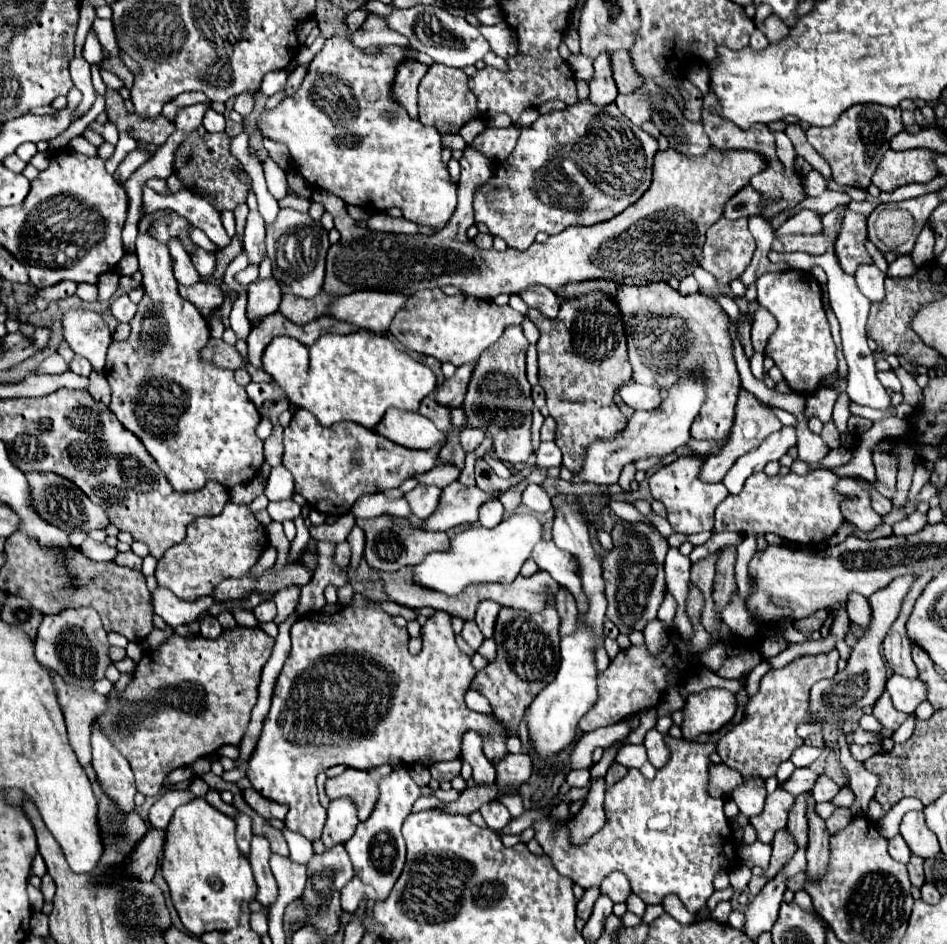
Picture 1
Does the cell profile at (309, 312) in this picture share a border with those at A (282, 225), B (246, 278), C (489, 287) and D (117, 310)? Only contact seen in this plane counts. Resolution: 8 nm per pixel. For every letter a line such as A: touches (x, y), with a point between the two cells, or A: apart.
A: touches (302, 297)
B: apart
C: touches (328, 295)
D: apart

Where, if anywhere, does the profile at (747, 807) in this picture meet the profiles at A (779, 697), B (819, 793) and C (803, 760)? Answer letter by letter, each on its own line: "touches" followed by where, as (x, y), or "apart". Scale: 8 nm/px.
A: touches (754, 776)
B: apart
C: apart

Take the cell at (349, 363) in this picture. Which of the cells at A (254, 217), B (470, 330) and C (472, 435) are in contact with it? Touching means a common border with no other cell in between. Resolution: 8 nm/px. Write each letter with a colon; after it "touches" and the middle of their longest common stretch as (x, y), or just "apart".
A: apart
B: touches (405, 349)
C: apart

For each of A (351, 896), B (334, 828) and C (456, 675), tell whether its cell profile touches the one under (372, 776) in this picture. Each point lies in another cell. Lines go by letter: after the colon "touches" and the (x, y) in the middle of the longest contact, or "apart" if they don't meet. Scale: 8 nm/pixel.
A: touches (377, 796)
B: touches (353, 804)
C: touches (367, 768)

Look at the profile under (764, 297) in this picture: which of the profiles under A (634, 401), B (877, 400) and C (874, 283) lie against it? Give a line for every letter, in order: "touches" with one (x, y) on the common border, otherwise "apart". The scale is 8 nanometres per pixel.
A: apart
B: touches (799, 269)
C: apart

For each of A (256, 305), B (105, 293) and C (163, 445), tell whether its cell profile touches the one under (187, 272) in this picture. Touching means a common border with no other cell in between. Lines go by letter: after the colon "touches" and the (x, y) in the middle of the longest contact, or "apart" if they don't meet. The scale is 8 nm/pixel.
A: apart
B: apart
C: touches (172, 264)

